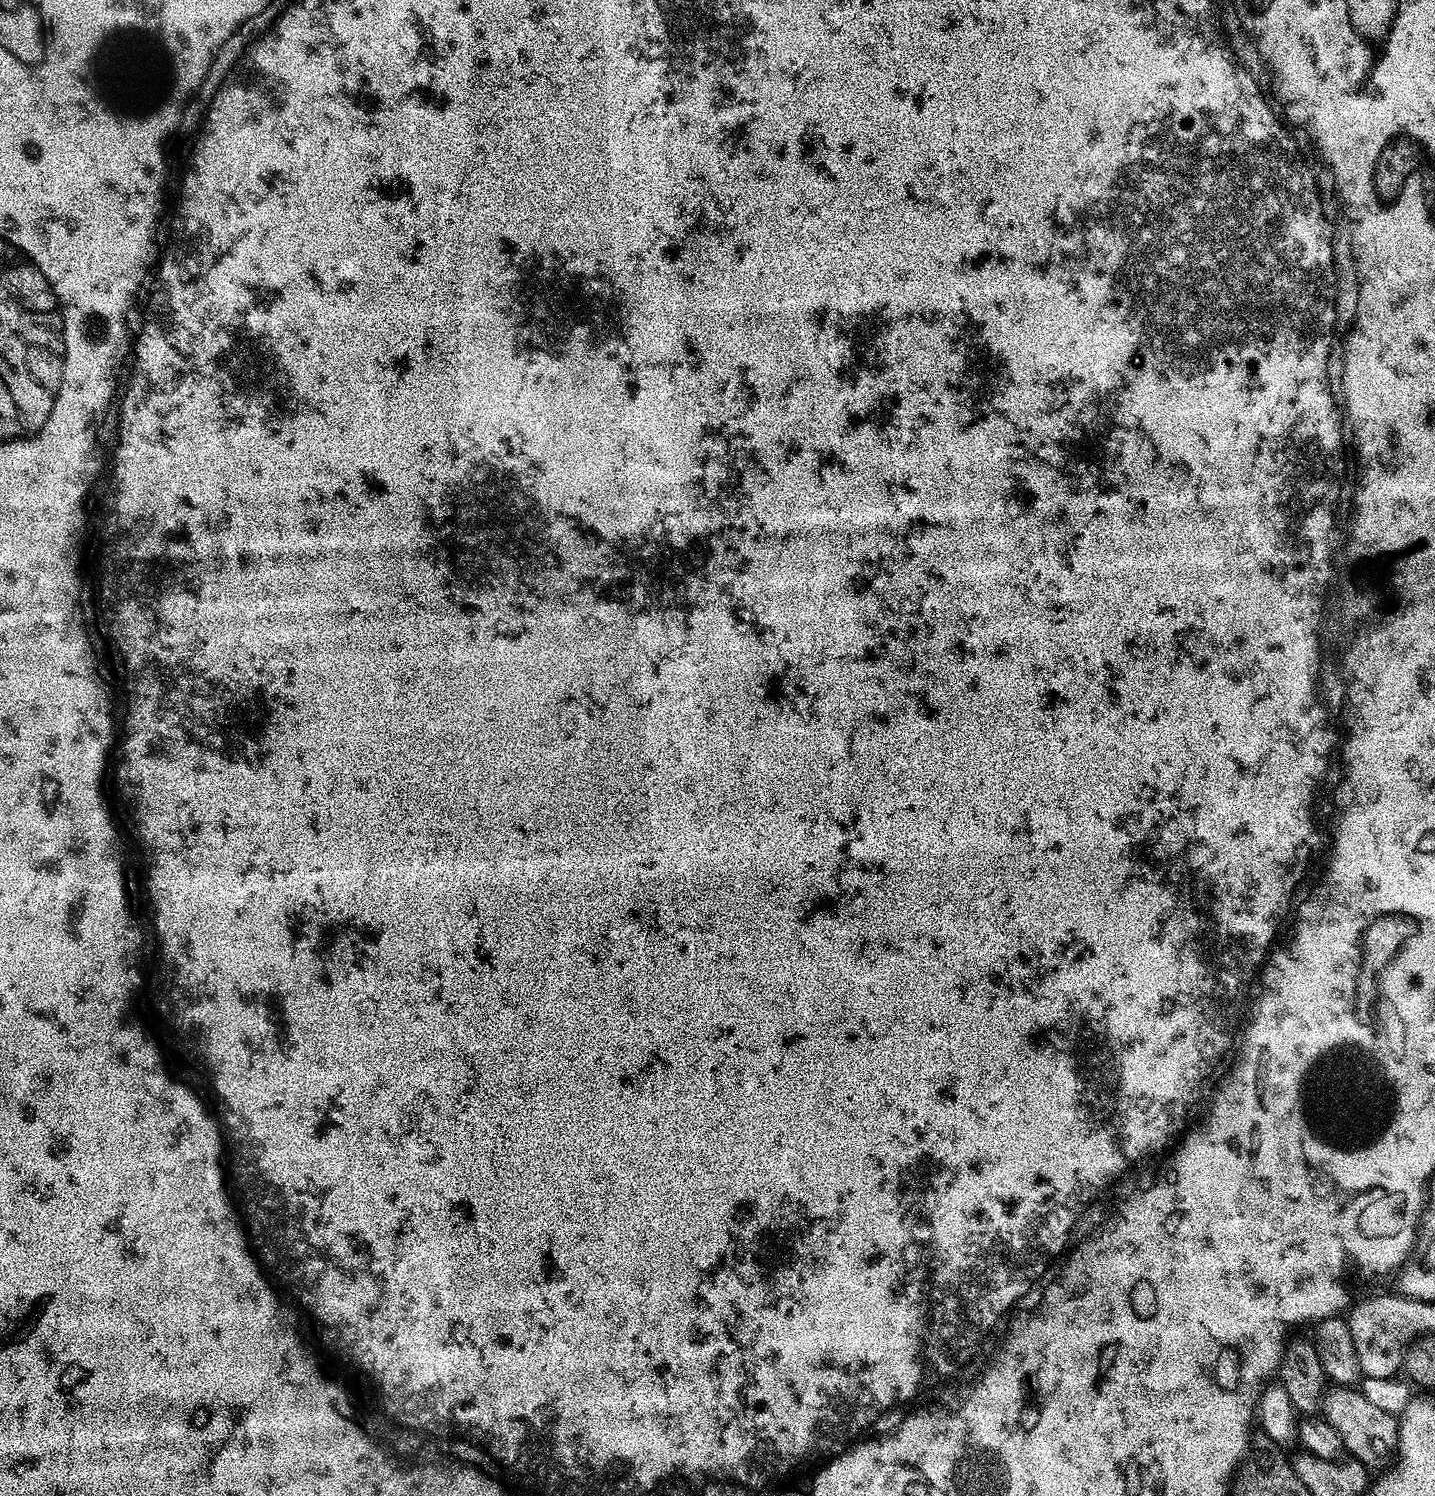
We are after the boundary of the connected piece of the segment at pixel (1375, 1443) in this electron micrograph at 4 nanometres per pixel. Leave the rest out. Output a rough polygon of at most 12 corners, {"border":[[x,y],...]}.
{"border":[[1329,1387],[1322,1415],[1367,1469],[1395,1457],[1397,1417],[1355,1387]]}

